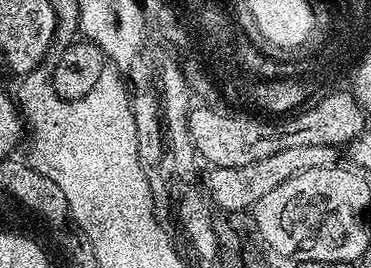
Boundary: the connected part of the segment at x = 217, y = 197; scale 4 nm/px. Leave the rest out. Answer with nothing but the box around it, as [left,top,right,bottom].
[202,145,338,213]

